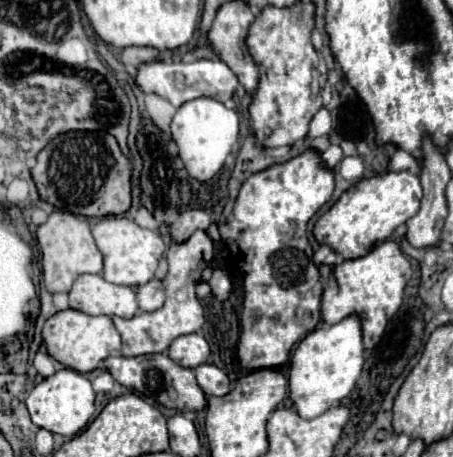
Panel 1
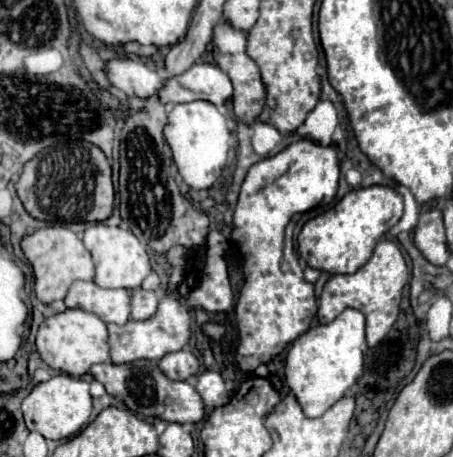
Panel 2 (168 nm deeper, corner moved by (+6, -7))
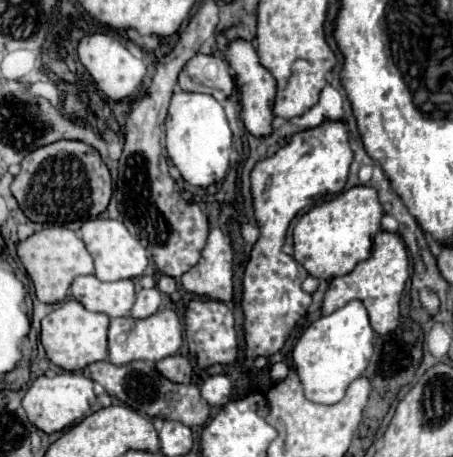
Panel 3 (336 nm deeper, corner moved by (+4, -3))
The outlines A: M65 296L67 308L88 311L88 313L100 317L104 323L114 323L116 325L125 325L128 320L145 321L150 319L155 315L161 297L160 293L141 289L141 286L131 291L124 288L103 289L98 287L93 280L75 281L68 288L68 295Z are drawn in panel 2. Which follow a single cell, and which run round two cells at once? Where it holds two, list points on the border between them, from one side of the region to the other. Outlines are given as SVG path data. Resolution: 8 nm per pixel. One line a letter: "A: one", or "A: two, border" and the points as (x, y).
A: two, border (130, 291), (130, 305), (131, 319)

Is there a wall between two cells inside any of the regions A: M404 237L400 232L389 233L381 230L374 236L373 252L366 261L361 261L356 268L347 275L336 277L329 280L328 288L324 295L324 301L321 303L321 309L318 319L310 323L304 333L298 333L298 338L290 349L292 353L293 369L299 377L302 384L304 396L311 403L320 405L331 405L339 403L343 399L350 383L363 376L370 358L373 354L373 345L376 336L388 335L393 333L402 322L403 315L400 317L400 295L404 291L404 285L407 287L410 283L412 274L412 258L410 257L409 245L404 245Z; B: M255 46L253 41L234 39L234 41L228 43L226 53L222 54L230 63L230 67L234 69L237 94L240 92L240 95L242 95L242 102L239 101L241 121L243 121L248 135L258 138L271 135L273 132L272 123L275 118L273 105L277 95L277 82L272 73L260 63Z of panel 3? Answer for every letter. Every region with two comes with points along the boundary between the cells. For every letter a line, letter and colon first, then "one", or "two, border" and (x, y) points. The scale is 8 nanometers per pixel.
A: two, border (319, 315), (329, 314), (349, 300), (357, 298), (366, 309), (369, 325), (376, 335)
B: one

